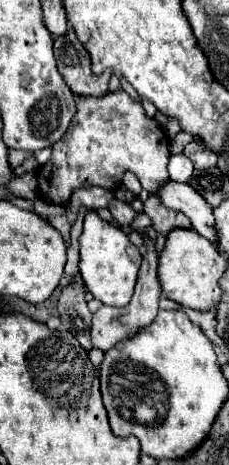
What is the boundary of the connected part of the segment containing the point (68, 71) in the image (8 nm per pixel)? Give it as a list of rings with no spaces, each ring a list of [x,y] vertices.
[[[69,29],[65,35],[53,39],[53,49],[55,49],[55,59],[57,59],[57,69],[69,89],[75,95],[89,95],[89,97],[99,97],[103,91],[107,91],[107,83],[111,77],[111,71],[103,71],[101,75],[95,75],[91,71],[91,61],[89,53],[85,51],[83,43],[77,39],[75,31]]]

